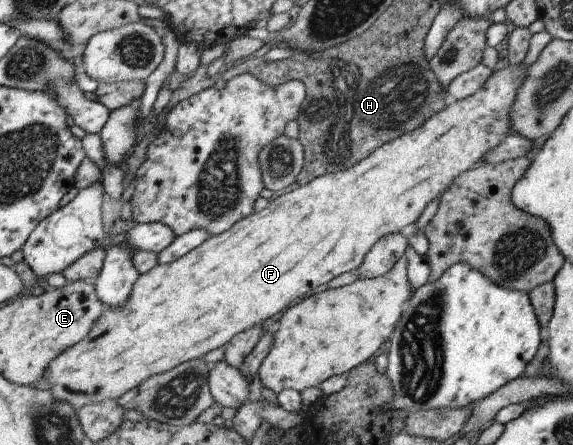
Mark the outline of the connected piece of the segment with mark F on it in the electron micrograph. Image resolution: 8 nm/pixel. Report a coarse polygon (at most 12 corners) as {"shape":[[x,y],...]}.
{"shape":[[526,68],[138,275],[45,367],[80,409],[341,273],[508,132]]}

